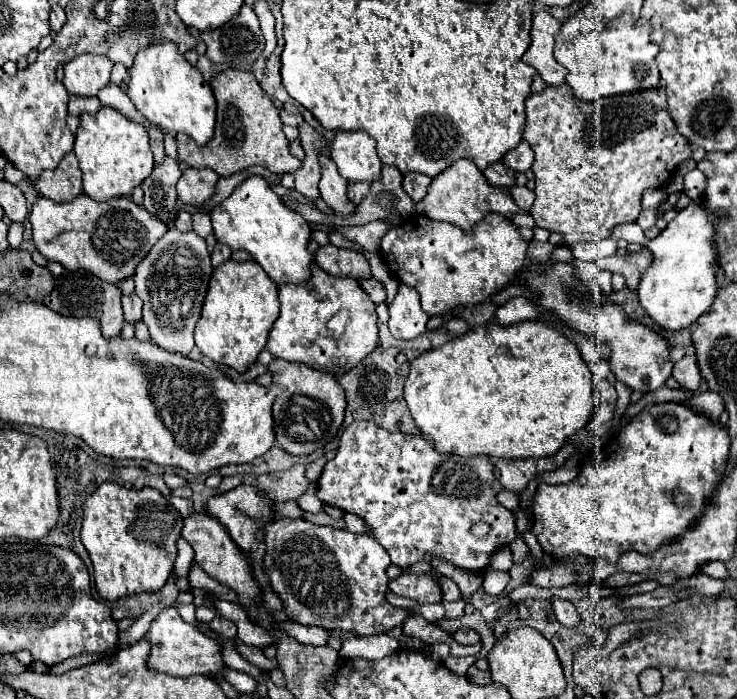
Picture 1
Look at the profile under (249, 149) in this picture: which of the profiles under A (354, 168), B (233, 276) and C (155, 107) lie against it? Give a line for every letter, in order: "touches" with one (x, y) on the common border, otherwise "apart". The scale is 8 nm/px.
A: apart
B: apart
C: touches (213, 128)

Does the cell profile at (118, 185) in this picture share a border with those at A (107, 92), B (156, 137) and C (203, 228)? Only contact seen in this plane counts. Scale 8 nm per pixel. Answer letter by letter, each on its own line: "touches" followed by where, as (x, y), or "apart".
A: touches (123, 115)
B: touches (149, 145)
C: apart

